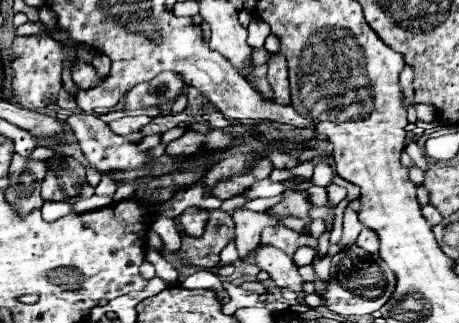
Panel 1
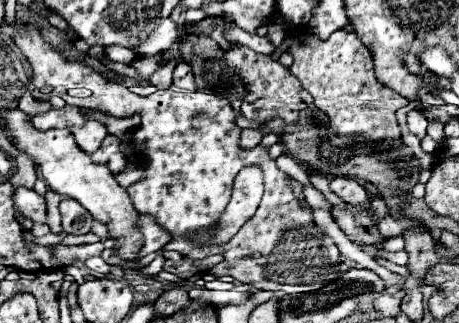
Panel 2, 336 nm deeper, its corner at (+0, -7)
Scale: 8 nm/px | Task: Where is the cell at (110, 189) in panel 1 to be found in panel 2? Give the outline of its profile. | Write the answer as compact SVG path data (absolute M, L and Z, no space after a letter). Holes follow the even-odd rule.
M68 234L59 244L64 245L80 245L80 244L90 244L98 242L100 238L94 236L94 234L85 235L72 235Z

